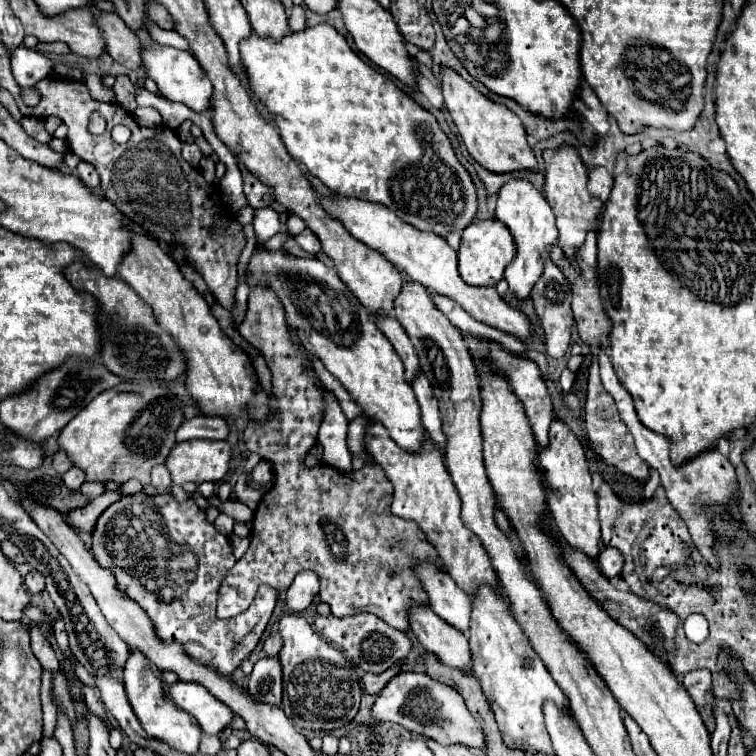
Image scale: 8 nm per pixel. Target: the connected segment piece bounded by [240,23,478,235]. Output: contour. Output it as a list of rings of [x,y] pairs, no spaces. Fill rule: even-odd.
[[[320,23],[316,27],[308,27],[308,29],[300,31],[300,33],[286,35],[278,43],[274,43],[270,39],[262,39],[258,35],[252,35],[246,41],[242,41],[240,55],[242,55],[244,69],[246,69],[248,77],[250,77],[250,87],[256,93],[256,97],[262,99],[262,103],[266,105],[266,109],[274,115],[276,125],[278,125],[278,131],[282,135],[282,141],[284,141],[286,149],[288,149],[288,153],[294,155],[294,159],[302,161],[306,165],[306,169],[314,177],[318,177],[328,189],[332,189],[332,191],[336,191],[340,195],[348,195],[348,197],[358,197],[358,199],[368,199],[368,201],[374,201],[374,203],[382,203],[388,209],[392,209],[402,221],[414,225],[420,231],[432,231],[436,235],[446,235],[446,233],[452,233],[452,231],[464,231],[476,219],[476,209],[478,209],[476,187],[472,183],[470,173],[456,159],[456,153],[454,153],[454,149],[450,145],[450,139],[440,129],[436,117],[430,111],[426,111],[424,107],[420,107],[408,93],[404,93],[402,89],[398,89],[392,79],[386,79],[384,73],[380,73],[378,69],[374,69],[368,63],[364,63],[360,59],[360,55],[350,49],[350,45],[346,43],[346,39],[332,25]]]

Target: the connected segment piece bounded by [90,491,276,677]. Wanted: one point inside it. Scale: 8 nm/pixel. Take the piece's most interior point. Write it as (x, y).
(164, 555)

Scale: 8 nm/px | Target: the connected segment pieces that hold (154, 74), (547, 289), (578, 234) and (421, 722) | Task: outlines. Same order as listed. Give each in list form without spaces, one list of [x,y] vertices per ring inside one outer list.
[[[150,41],[148,45],[142,45],[140,59],[142,59],[142,69],[144,69],[146,77],[158,85],[160,93],[166,99],[180,101],[194,111],[208,109],[210,95],[212,95],[212,83],[206,79],[204,71],[198,67],[198,61],[194,59],[194,55],[190,51],[182,51],[182,49],[174,49],[174,47]]]
[[[548,259],[544,263],[544,273],[538,279],[538,283],[532,289],[532,301],[534,301],[534,309],[538,313],[538,317],[542,319],[544,331],[546,331],[546,353],[554,359],[560,359],[568,347],[570,347],[570,327],[572,327],[572,309],[570,309],[570,283],[566,281],[566,277],[562,275],[562,271]]]
[[[560,145],[558,149],[546,149],[542,153],[544,165],[546,165],[546,183],[544,183],[544,195],[556,215],[556,227],[558,227],[558,245],[562,247],[562,251],[574,259],[578,247],[584,243],[586,239],[586,231],[592,229],[592,225],[596,223],[596,217],[602,209],[602,201],[594,199],[588,189],[588,171],[576,151],[576,147],[572,145]]]
[[[408,671],[408,673],[394,675],[386,683],[386,687],[378,693],[376,703],[372,707],[372,719],[376,723],[384,723],[384,721],[398,723],[416,735],[428,735],[444,745],[462,743],[476,749],[484,747],[482,727],[472,719],[458,691],[444,683],[432,681],[432,677],[424,673]]]

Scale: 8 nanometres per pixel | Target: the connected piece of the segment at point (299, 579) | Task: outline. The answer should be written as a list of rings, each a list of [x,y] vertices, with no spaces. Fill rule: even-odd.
[[[304,571],[298,573],[294,583],[290,585],[290,589],[286,591],[286,607],[292,613],[302,613],[314,599],[314,595],[318,593],[318,579],[314,571]]]

